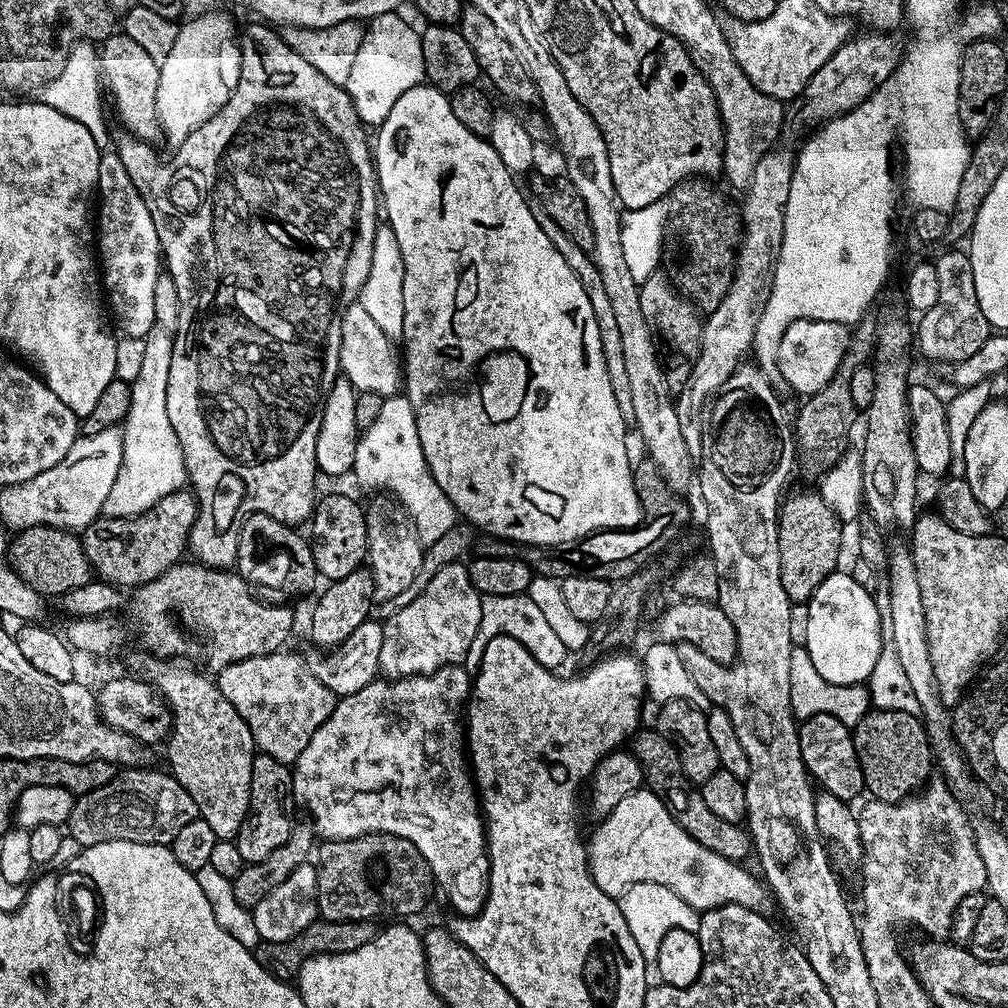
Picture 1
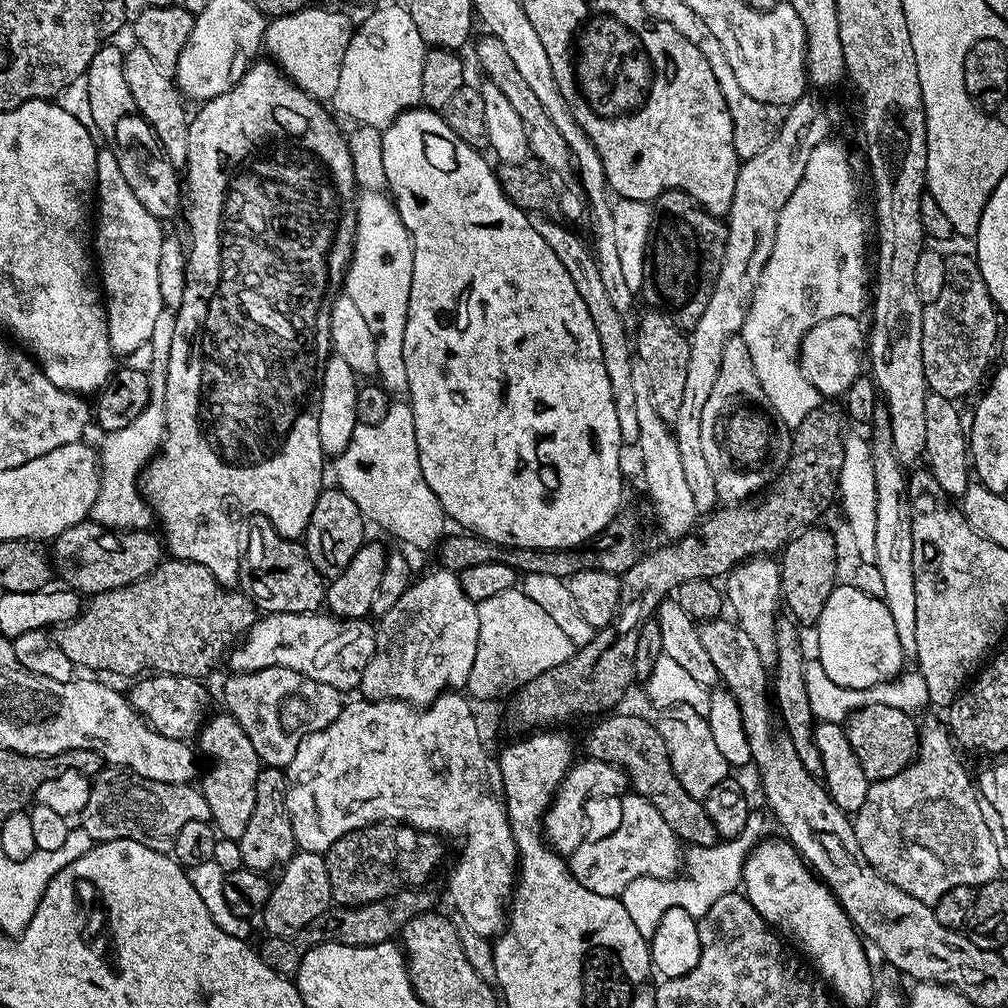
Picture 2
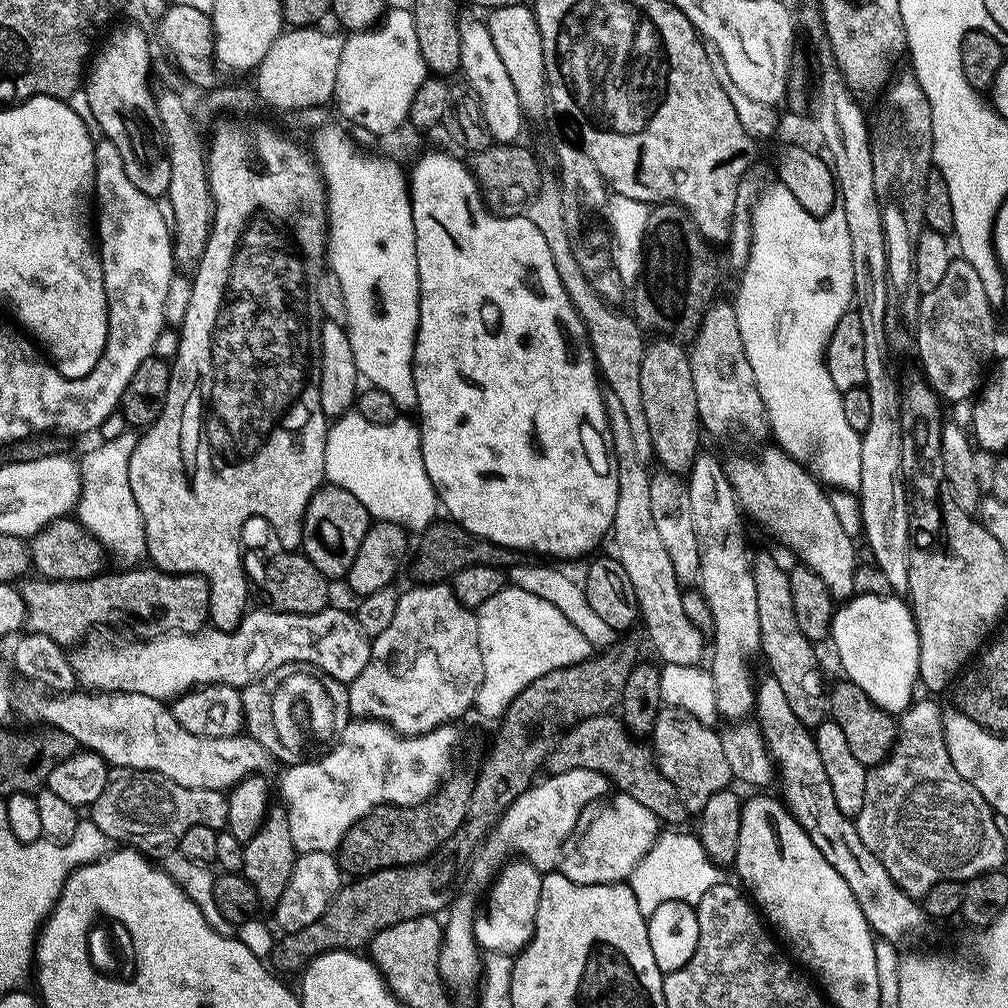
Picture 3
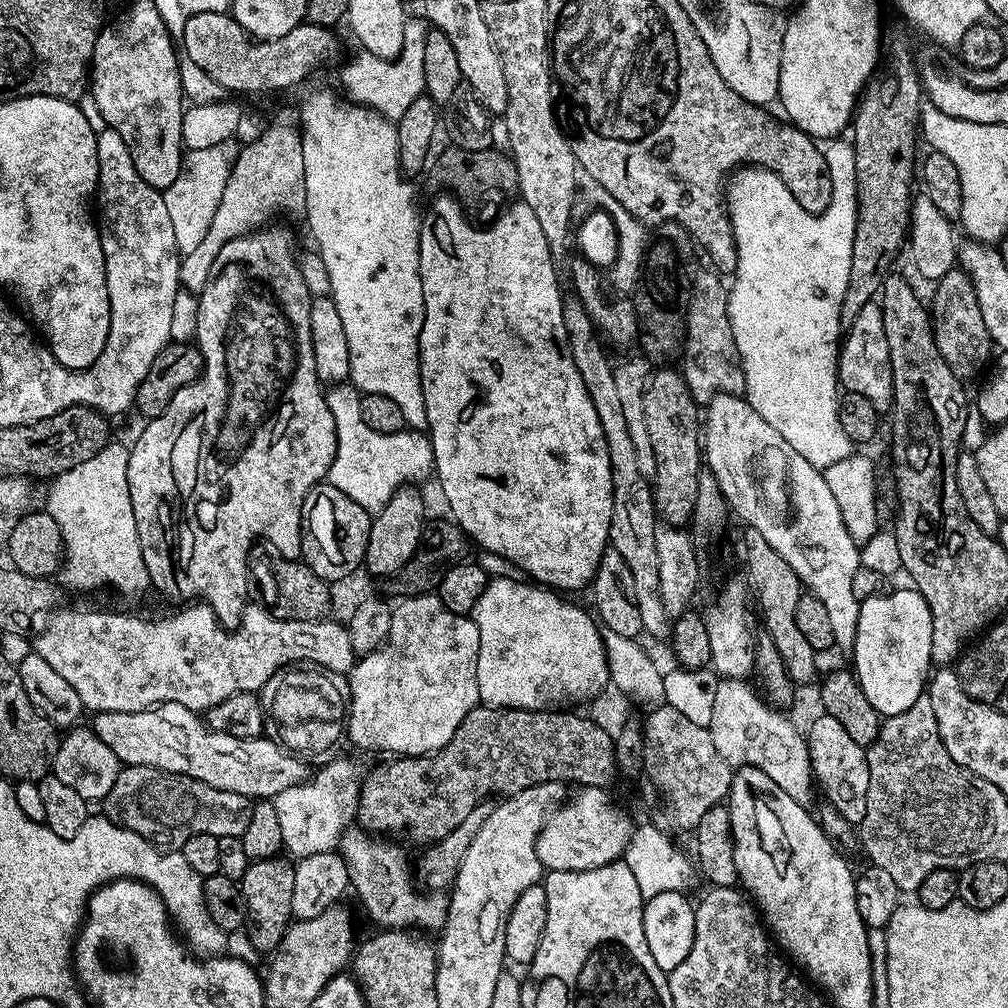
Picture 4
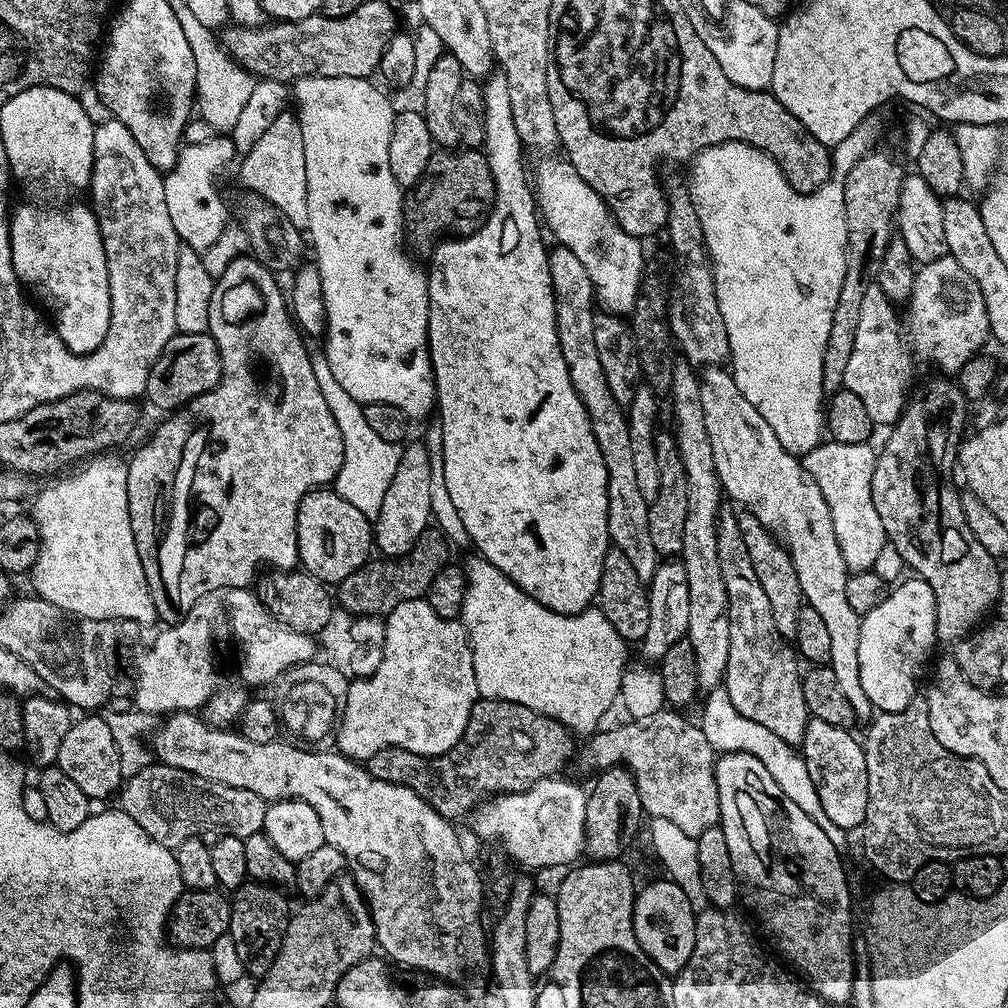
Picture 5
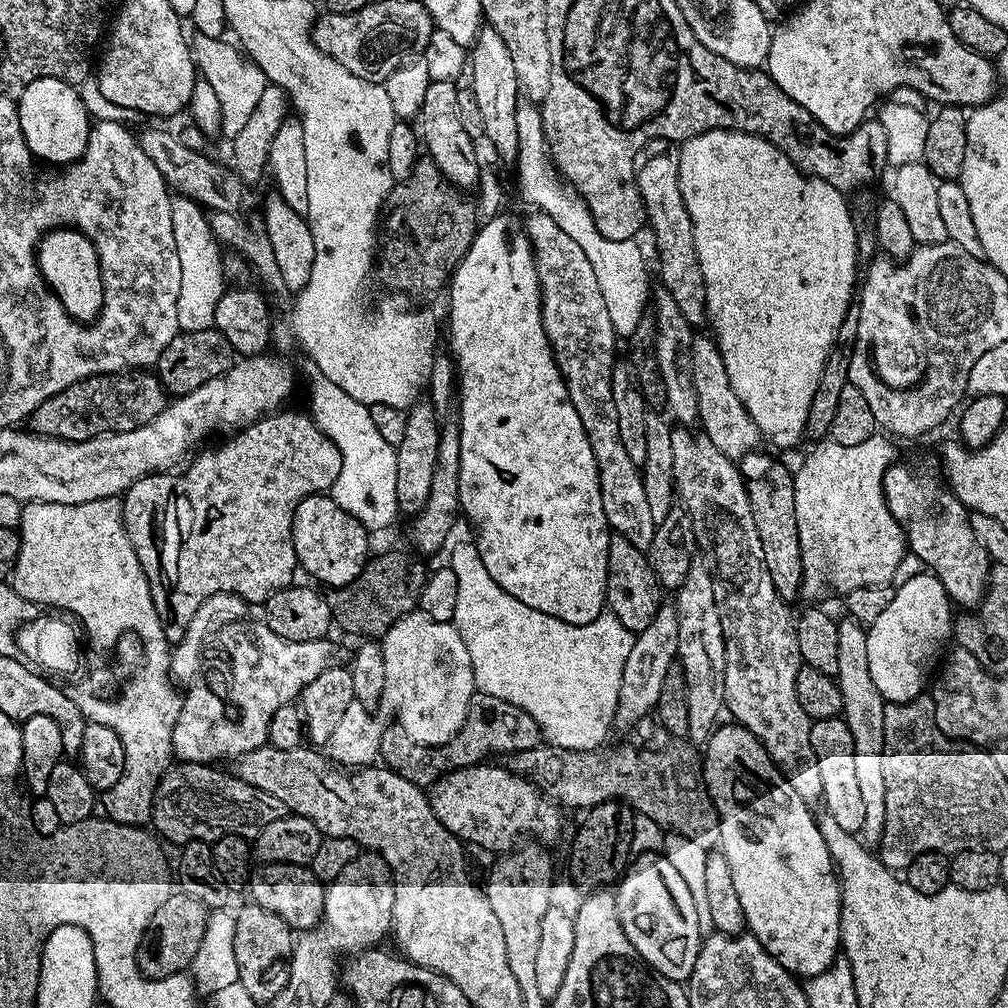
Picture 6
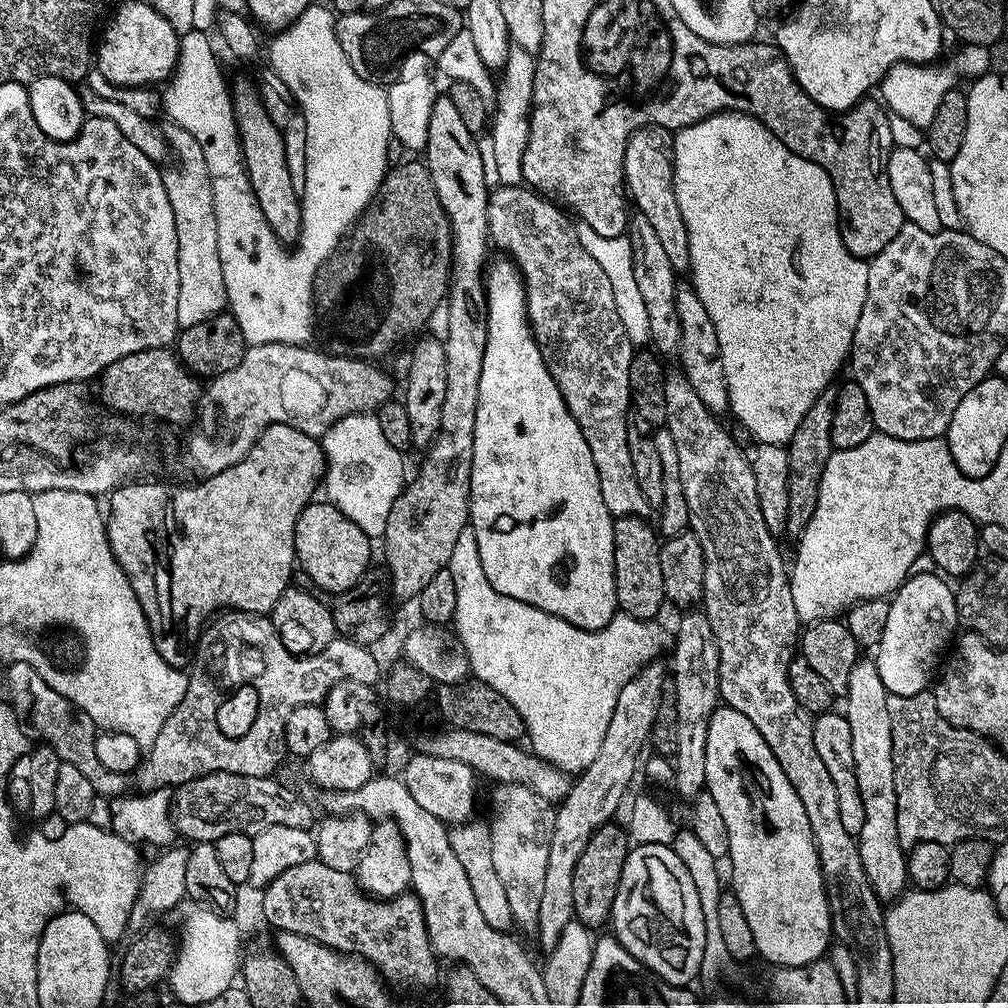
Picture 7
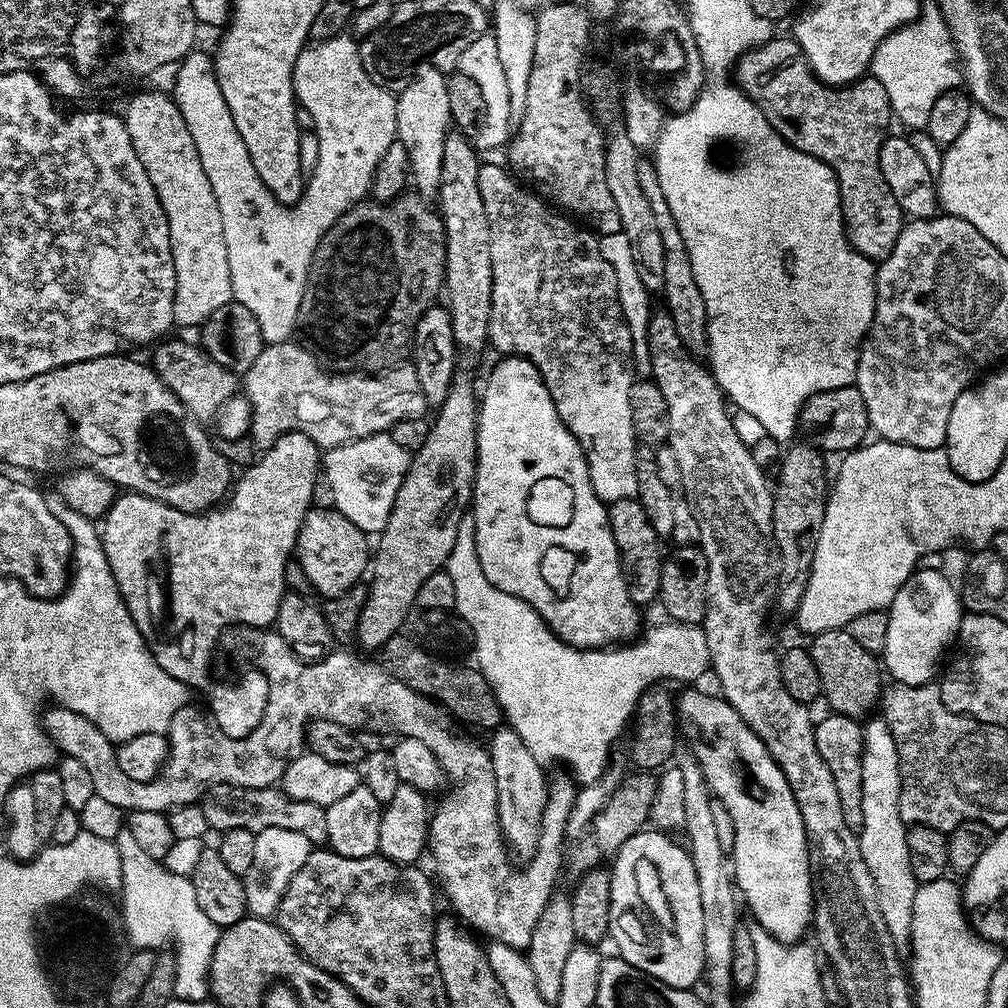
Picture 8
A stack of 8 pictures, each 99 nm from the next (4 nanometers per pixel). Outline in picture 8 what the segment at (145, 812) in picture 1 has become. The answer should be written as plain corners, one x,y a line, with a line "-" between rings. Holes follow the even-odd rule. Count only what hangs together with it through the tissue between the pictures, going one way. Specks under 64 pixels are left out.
219,784
202,797
202,811
209,829
220,828
221,833
230,830
250,830
258,833
262,830
277,828
278,830
298,830
298,834
306,834
313,846
320,846
327,841
326,818
324,808
314,802
291,800
283,790
271,788
243,788

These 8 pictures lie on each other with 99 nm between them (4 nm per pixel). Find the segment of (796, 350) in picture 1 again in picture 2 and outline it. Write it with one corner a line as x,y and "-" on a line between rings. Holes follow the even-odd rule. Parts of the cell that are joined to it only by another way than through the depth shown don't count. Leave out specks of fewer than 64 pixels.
854,316
826,318
826,322
811,328
800,343
800,369
821,397
843,397
844,391
862,375
860,363
866,360
866,328
860,322

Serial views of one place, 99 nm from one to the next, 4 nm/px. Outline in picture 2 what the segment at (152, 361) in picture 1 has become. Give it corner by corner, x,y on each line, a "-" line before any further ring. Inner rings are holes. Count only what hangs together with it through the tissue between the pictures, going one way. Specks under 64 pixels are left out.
165,310
154,321
154,334
151,341
154,348
152,369
148,372
148,381
152,384
152,399
148,408
122,430
114,430
103,437
104,445
99,445
100,489
98,498
92,507
91,519
113,530
144,530
153,523
154,513
148,507
142,495
142,469
153,456
159,453
166,435
166,418
164,417
164,383
168,370
170,342
174,342
176,313

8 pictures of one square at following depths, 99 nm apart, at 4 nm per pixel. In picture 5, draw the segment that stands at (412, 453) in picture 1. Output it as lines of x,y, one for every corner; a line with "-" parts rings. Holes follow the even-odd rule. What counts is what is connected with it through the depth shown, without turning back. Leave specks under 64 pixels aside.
309,351
308,358
310,366
314,368
314,378
318,380
318,390
322,390
322,398
326,398
326,406
330,408
338,430
342,430
344,461
340,473
336,475
334,491
346,498
350,506
362,510
362,514
375,518
378,510
382,510
382,498
390,487
390,478
394,478
395,468
398,467
400,448
374,433
373,428
369,427
362,405
350,398
350,394
346,394
342,386
338,386
334,374
330,371
330,362
324,357
323,351

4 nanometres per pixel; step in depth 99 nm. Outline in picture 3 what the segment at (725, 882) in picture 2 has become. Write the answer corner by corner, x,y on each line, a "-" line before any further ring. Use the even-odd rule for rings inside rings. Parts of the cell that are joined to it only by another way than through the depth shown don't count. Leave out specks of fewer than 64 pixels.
684,830
661,831
629,876
629,888
638,899
638,910
645,918
668,901
685,901
694,906
707,890
721,881
720,868
707,856
697,835
680,831

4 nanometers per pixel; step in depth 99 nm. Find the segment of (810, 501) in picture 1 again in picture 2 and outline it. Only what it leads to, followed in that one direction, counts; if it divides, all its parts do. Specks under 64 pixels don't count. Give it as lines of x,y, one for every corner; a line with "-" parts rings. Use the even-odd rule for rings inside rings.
813,526
804,529
785,546
779,553
778,563
780,566
780,594
785,609
789,608
791,619
801,625
815,625
816,620
822,614
822,606
826,606
826,598
836,589
838,577
836,577
836,540
821,526

